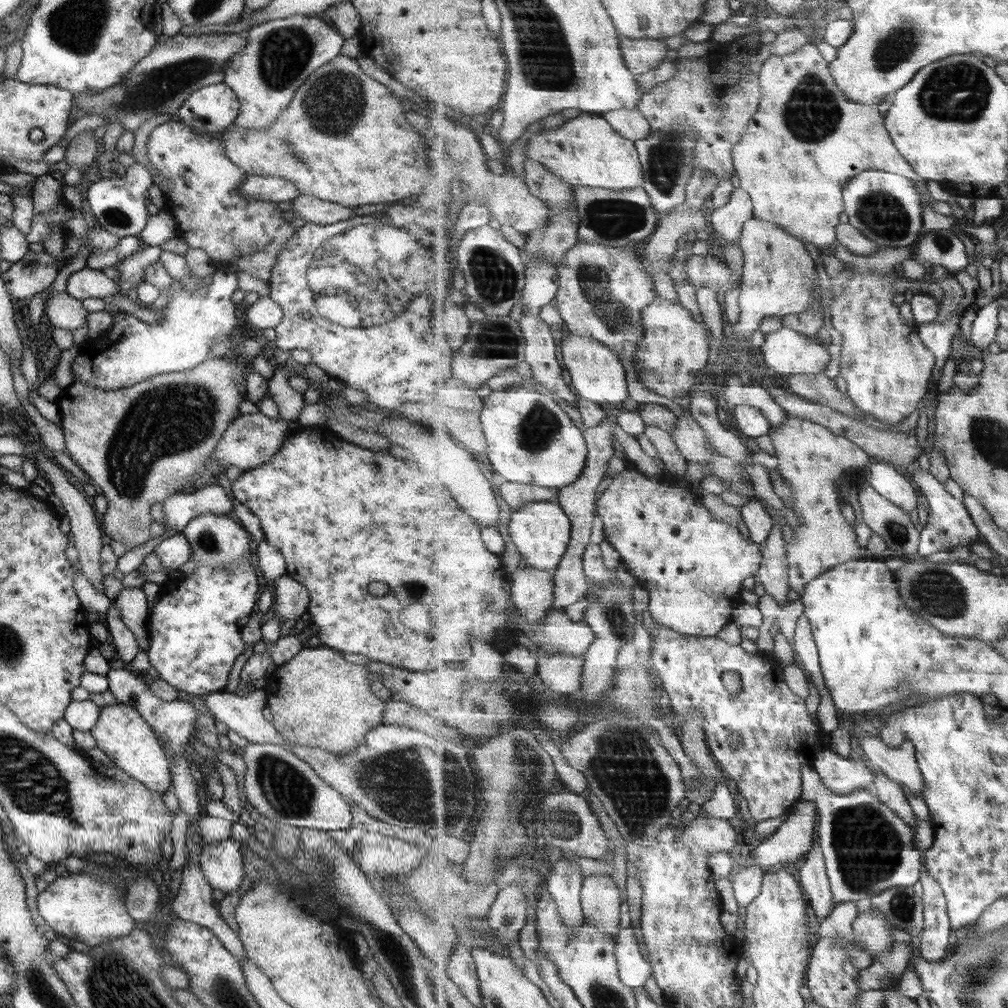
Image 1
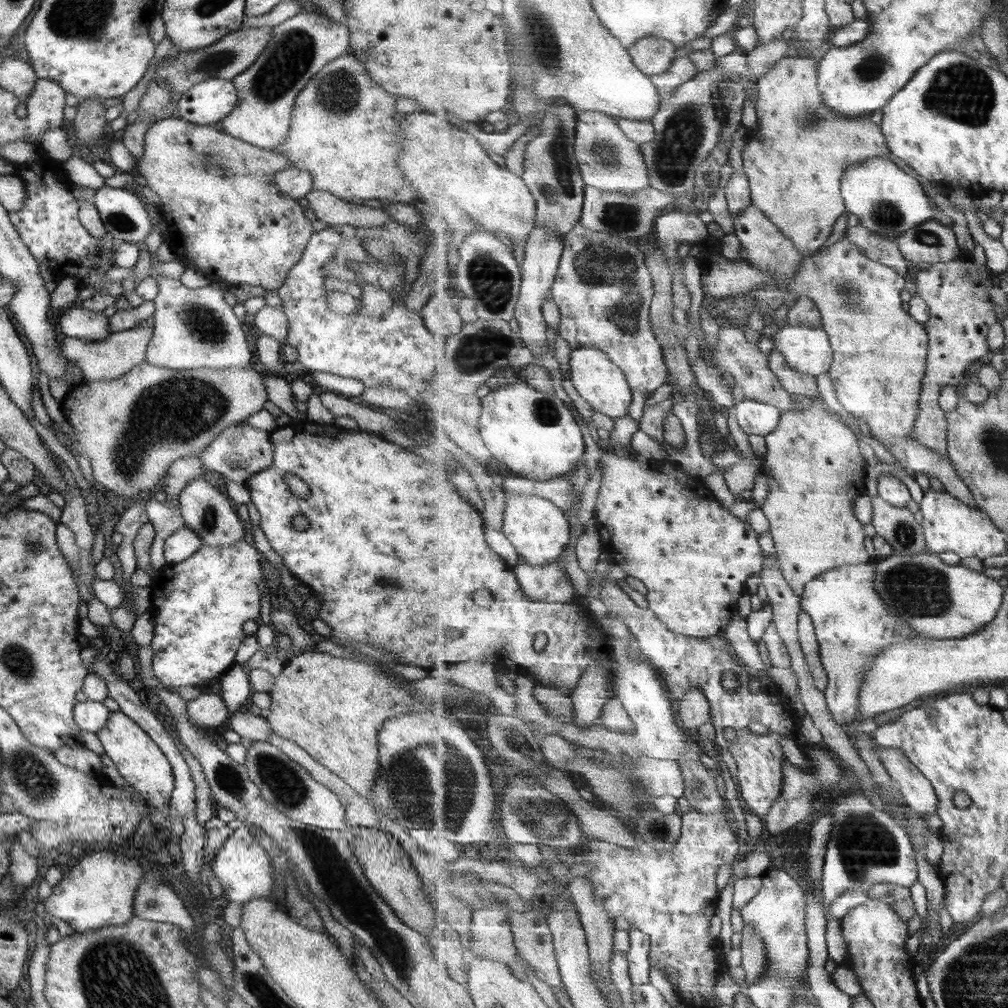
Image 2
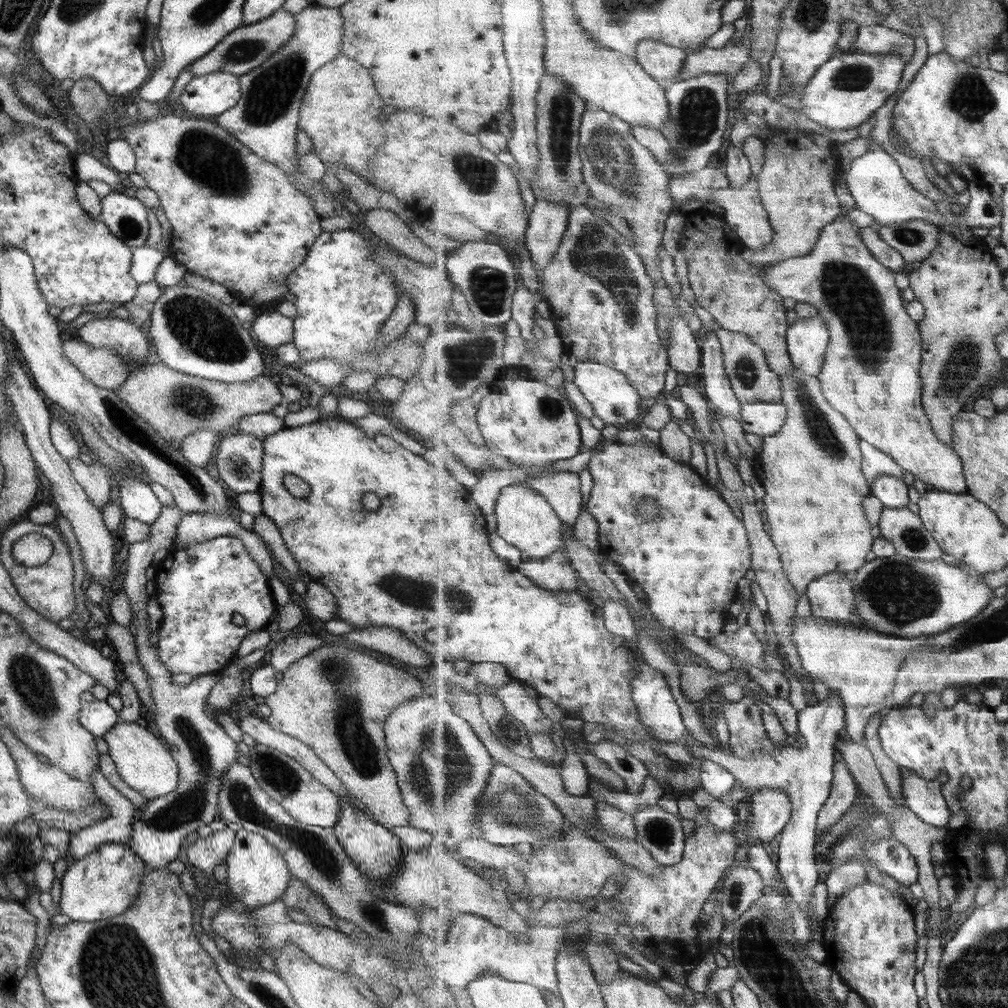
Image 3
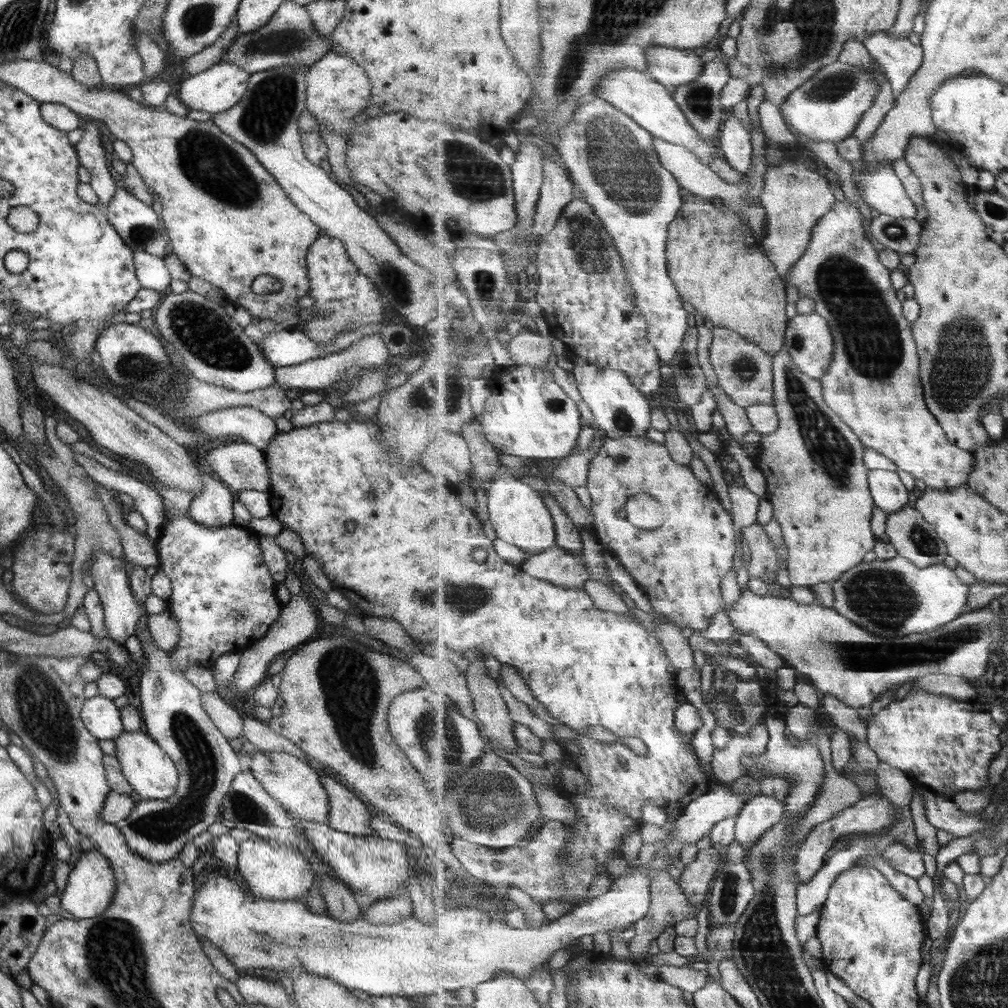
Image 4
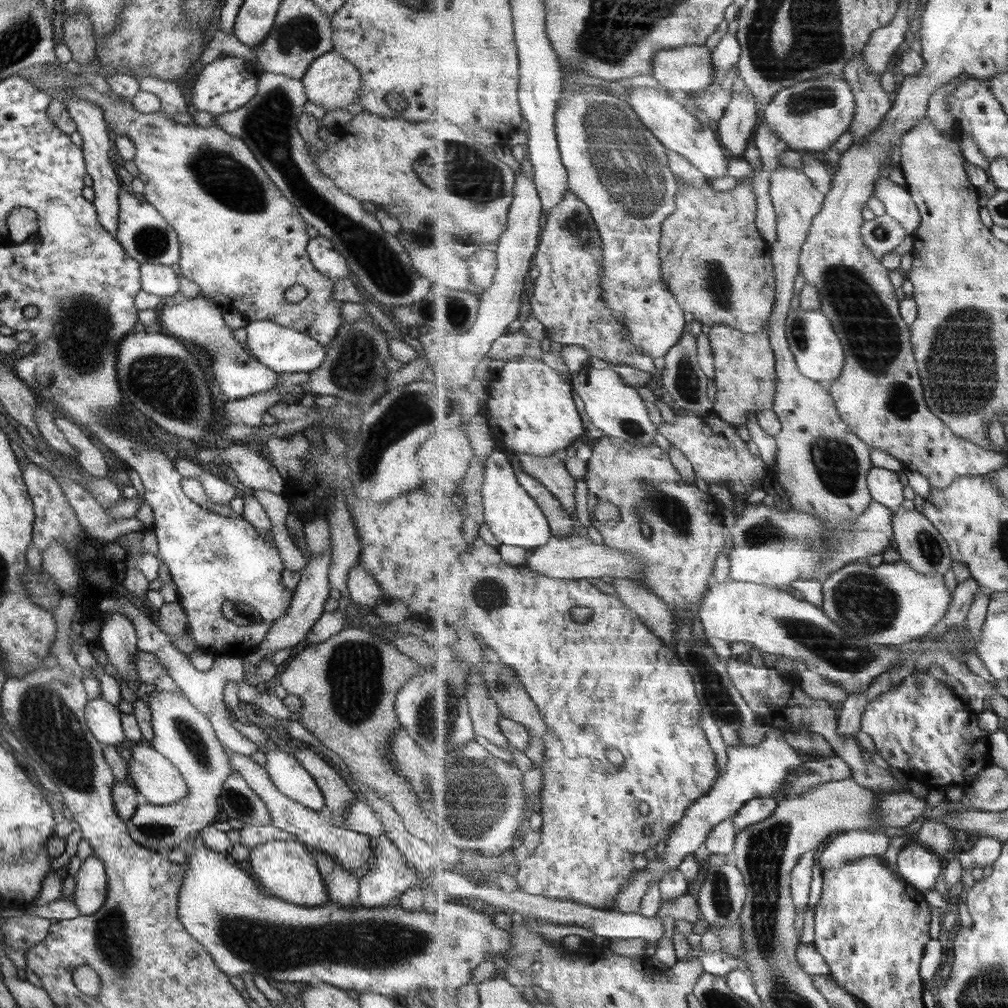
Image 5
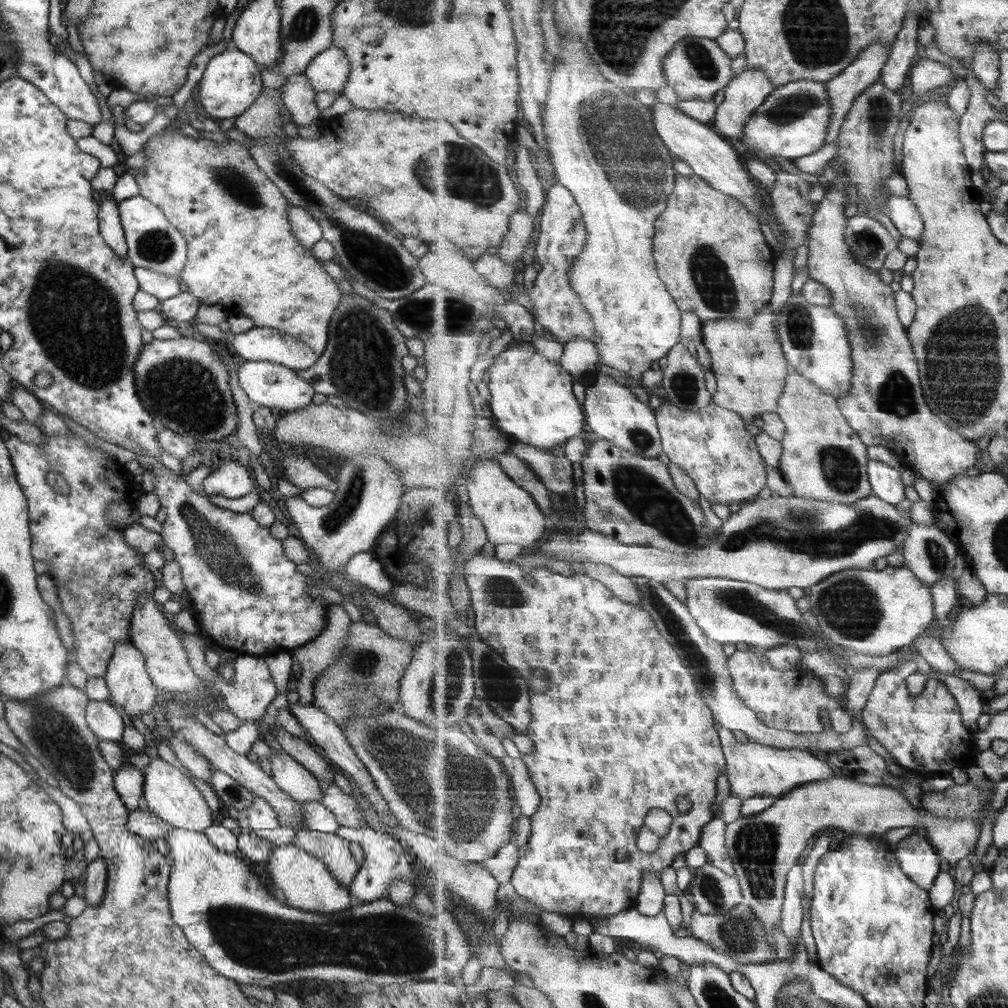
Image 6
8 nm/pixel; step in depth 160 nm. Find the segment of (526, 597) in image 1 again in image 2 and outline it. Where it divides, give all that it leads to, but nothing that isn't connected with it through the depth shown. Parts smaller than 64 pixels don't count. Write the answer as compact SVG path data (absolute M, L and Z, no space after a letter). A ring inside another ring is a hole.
M559 561L545 566L522 563L514 570L523 592L537 602L571 603L577 597Z

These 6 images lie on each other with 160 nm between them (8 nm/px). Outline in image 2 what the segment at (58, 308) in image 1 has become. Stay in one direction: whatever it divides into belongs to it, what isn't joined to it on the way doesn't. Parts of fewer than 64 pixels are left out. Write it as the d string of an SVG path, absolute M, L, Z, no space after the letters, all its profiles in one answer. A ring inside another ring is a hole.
M76 303L56 313L55 323L59 325L63 336L84 339L87 342L92 339L100 341L111 334L107 333L109 318L102 312L84 310Z

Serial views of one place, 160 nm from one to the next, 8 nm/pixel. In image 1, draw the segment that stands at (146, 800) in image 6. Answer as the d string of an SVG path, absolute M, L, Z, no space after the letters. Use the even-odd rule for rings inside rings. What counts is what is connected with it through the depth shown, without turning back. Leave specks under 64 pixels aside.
M115 703L98 707L97 721L91 730L95 746L109 757L113 764L125 774L144 784L159 796L171 785L168 760L150 727L141 719L141 715L129 705Z

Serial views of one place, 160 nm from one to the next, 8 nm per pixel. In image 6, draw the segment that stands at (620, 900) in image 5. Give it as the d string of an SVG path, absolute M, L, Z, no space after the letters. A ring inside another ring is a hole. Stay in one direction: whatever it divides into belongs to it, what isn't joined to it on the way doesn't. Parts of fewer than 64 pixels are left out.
M725 727L720 728L720 740L726 756L730 793L743 801L758 795L779 798L802 784L835 777L834 770L823 755L811 751L798 748L781 749L753 741L741 743L734 732Z

